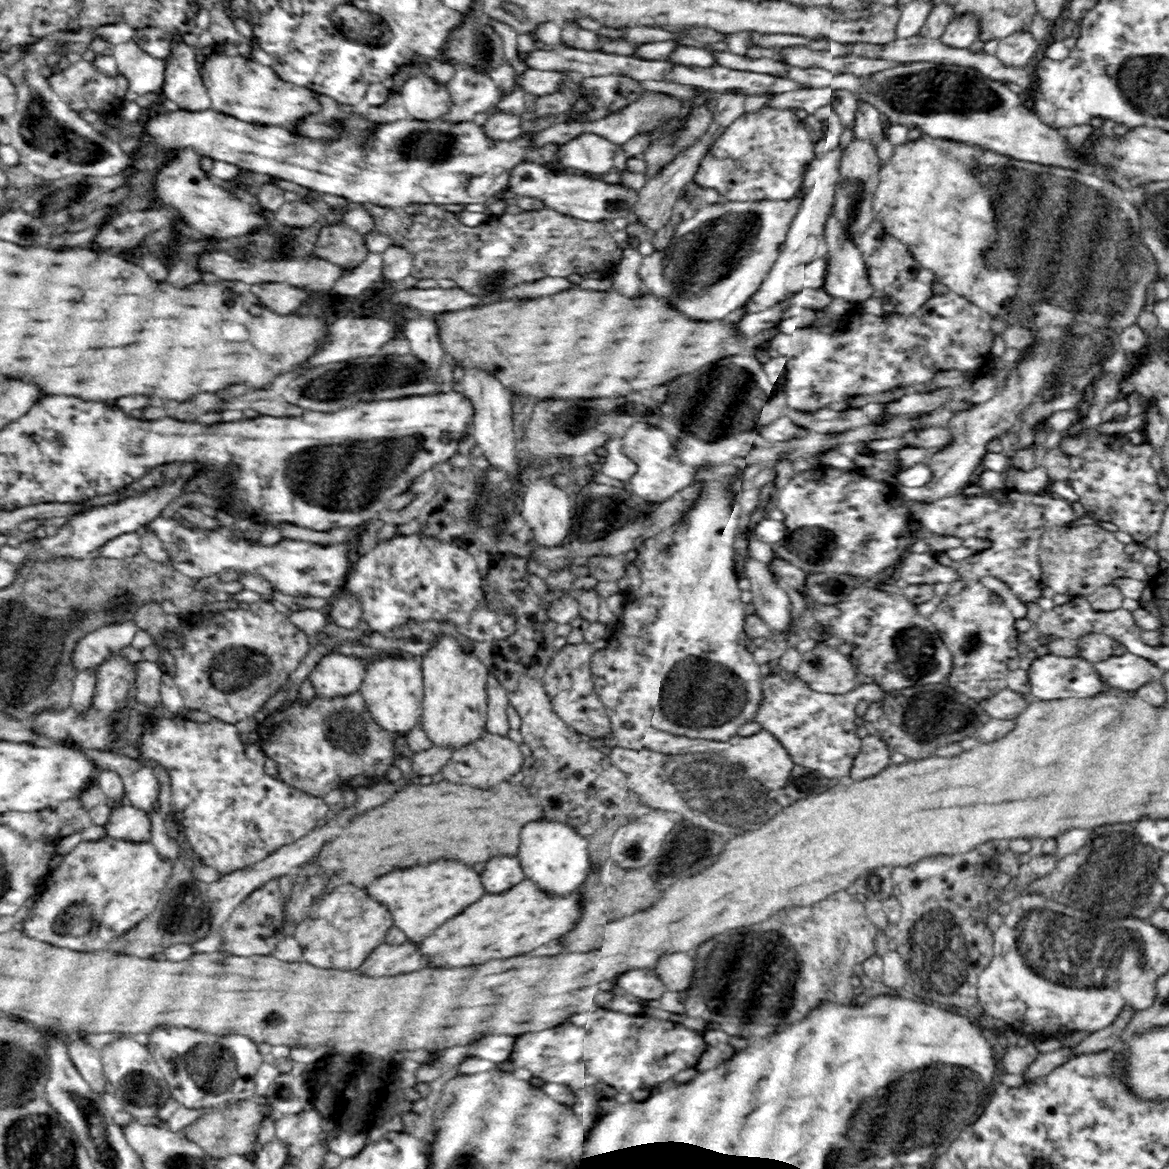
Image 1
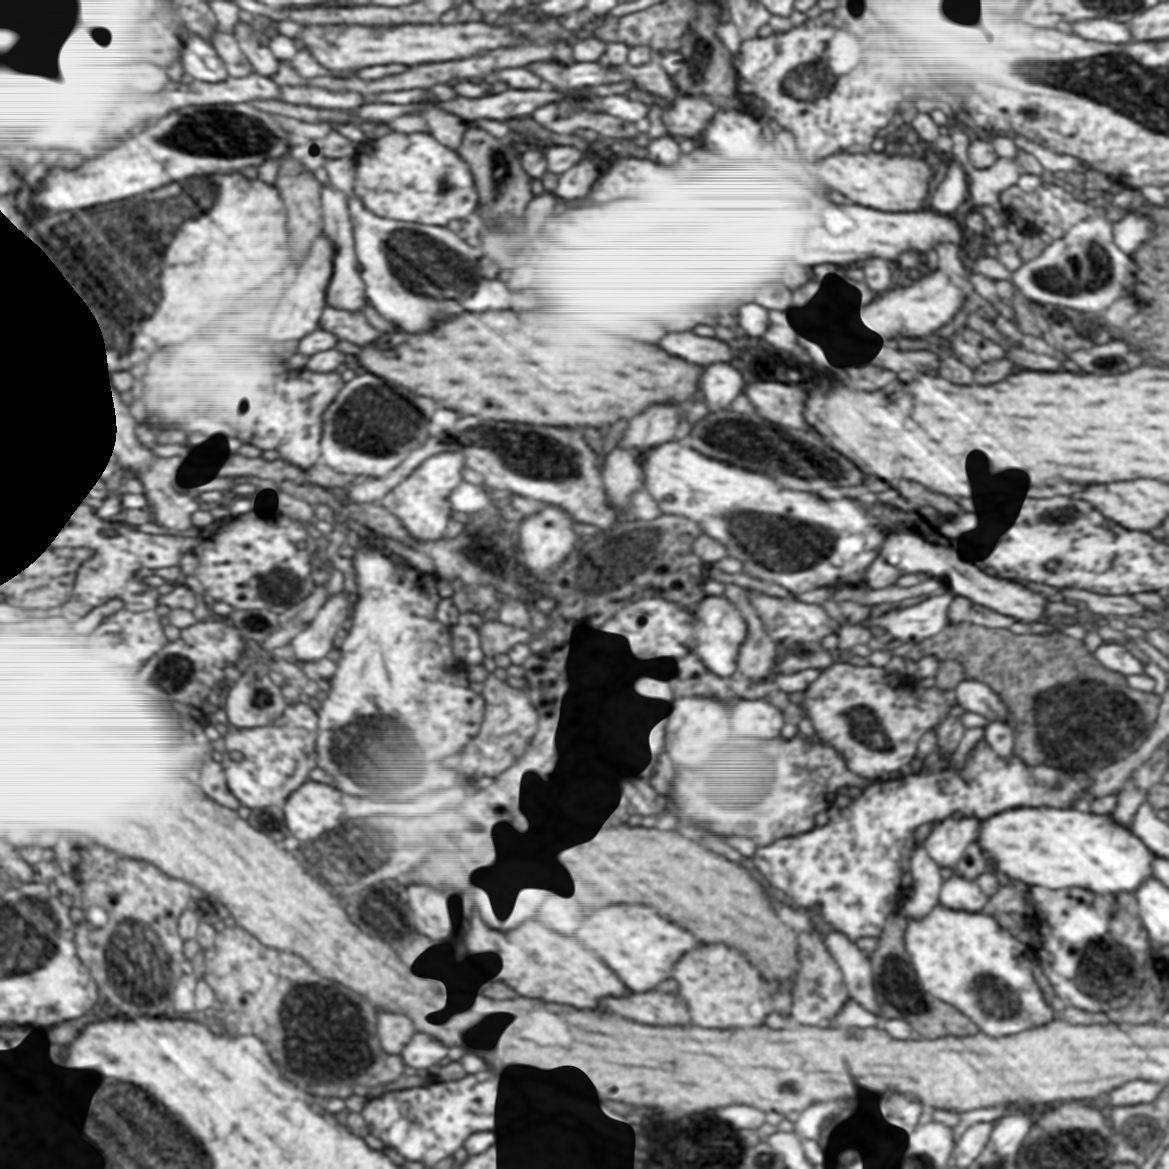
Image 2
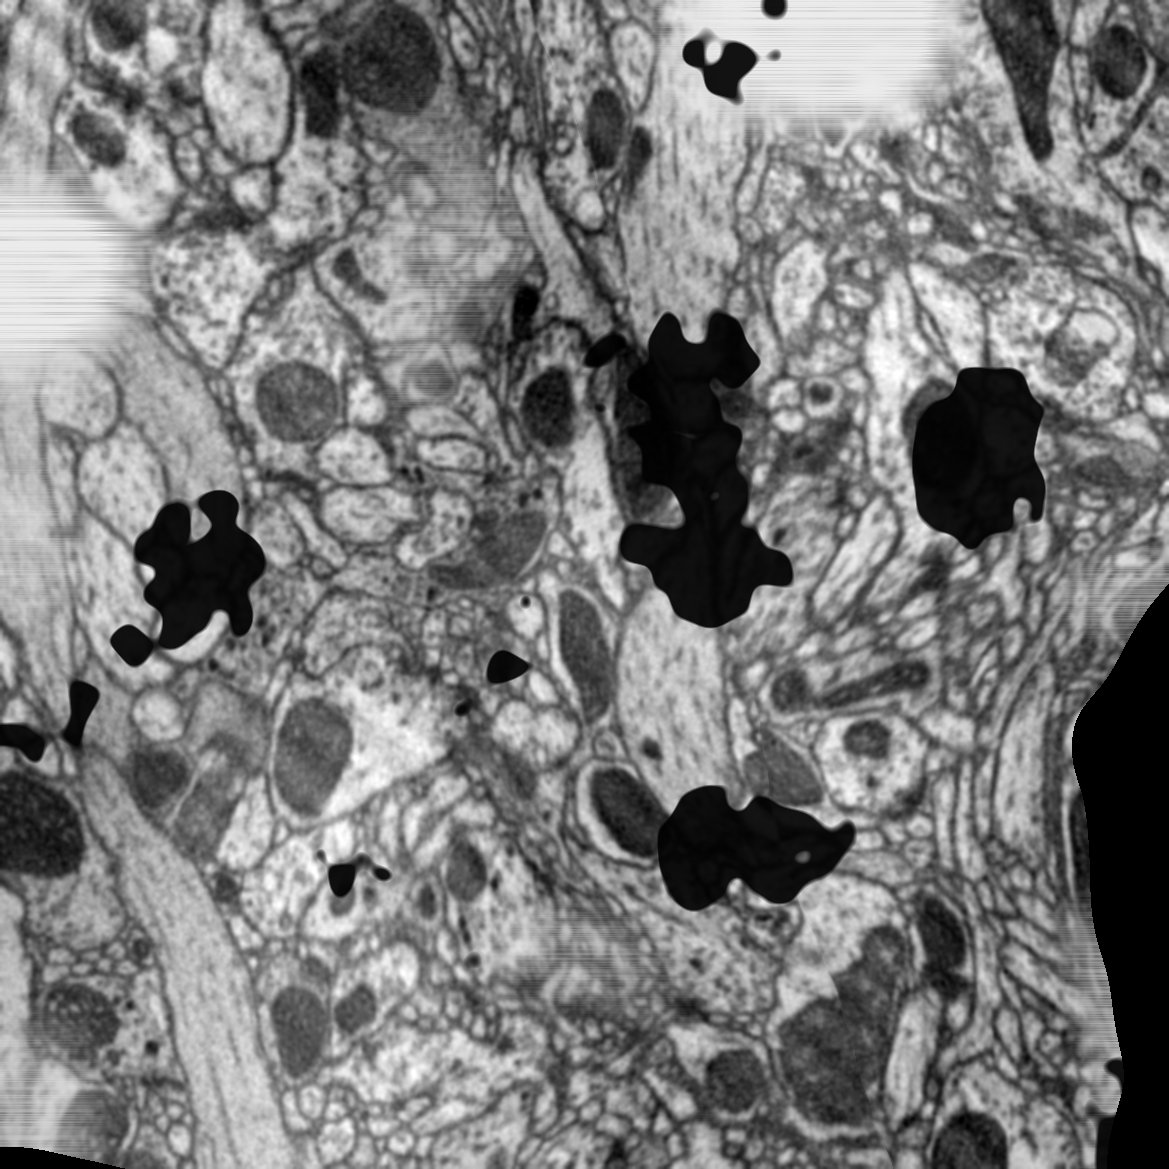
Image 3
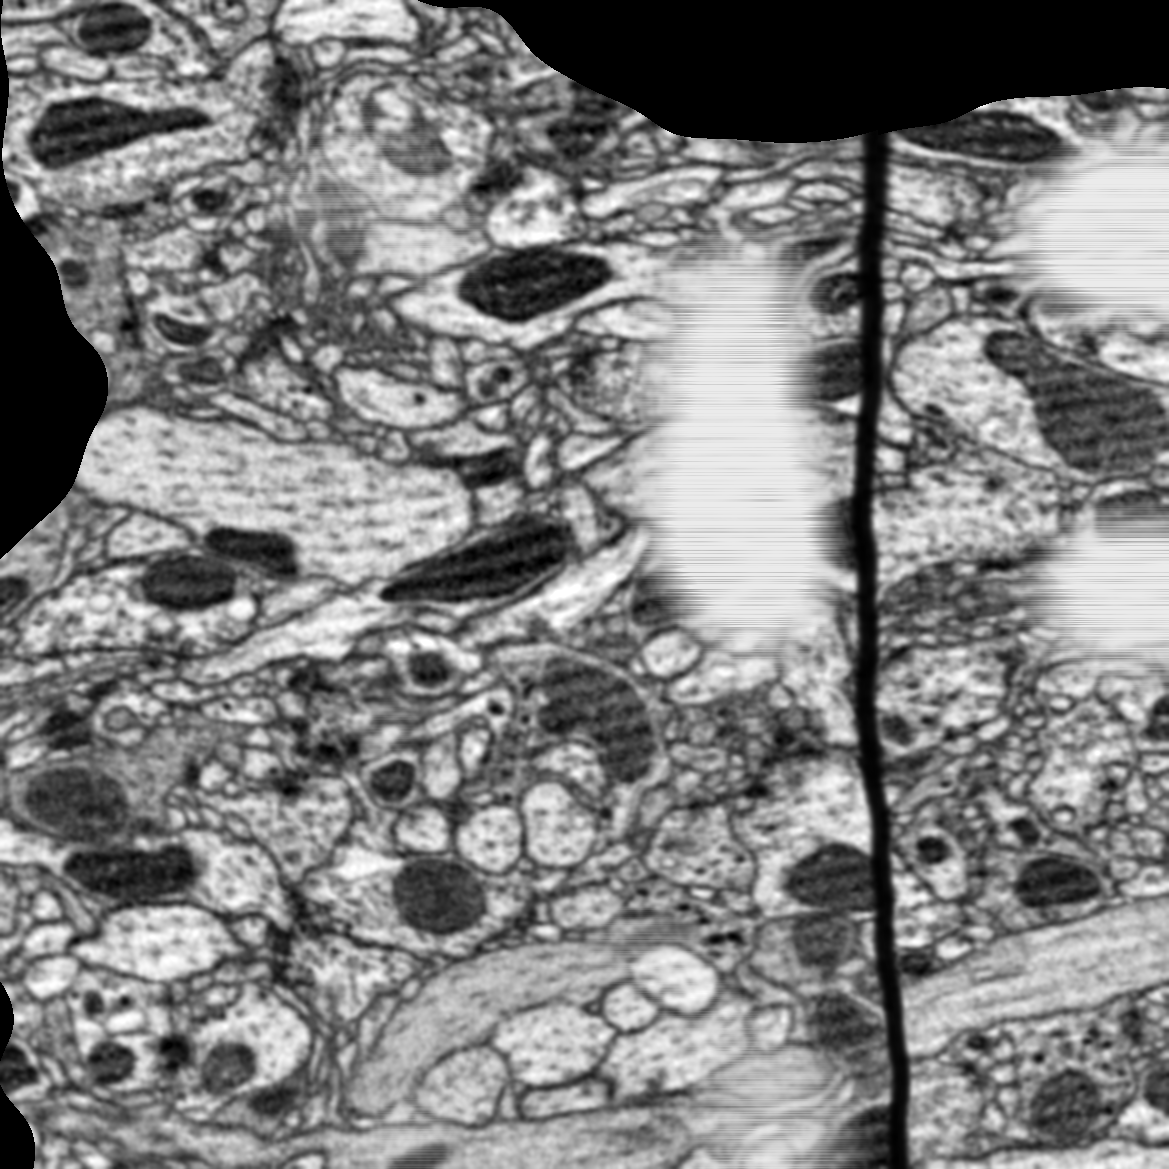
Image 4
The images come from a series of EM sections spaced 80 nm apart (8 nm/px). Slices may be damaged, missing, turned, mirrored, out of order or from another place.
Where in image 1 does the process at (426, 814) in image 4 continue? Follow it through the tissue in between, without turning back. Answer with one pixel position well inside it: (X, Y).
(337, 674)

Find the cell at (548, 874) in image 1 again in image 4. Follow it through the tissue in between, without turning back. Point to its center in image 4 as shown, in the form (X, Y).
(682, 982)

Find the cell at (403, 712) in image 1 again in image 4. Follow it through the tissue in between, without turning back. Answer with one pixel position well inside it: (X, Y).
(489, 840)

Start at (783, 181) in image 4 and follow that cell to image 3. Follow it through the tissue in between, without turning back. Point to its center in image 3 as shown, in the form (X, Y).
(999, 581)

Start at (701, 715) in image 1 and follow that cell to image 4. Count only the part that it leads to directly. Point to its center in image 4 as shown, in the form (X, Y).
(831, 855)

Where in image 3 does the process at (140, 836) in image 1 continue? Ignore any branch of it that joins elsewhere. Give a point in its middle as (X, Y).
(186, 157)

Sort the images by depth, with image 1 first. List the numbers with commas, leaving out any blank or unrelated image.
1, 2, 3, 4

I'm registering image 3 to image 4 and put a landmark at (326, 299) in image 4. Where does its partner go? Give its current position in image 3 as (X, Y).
(883, 247)

